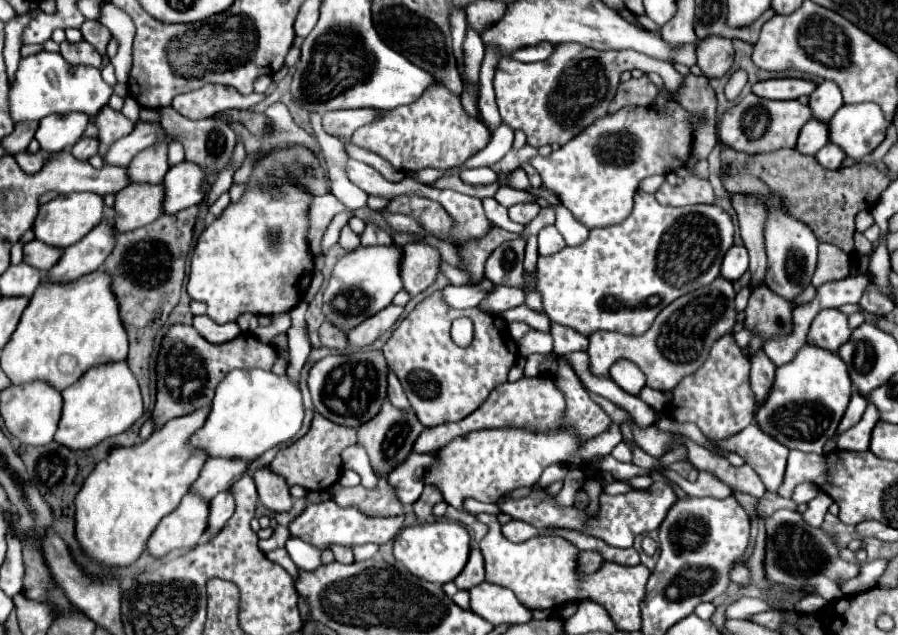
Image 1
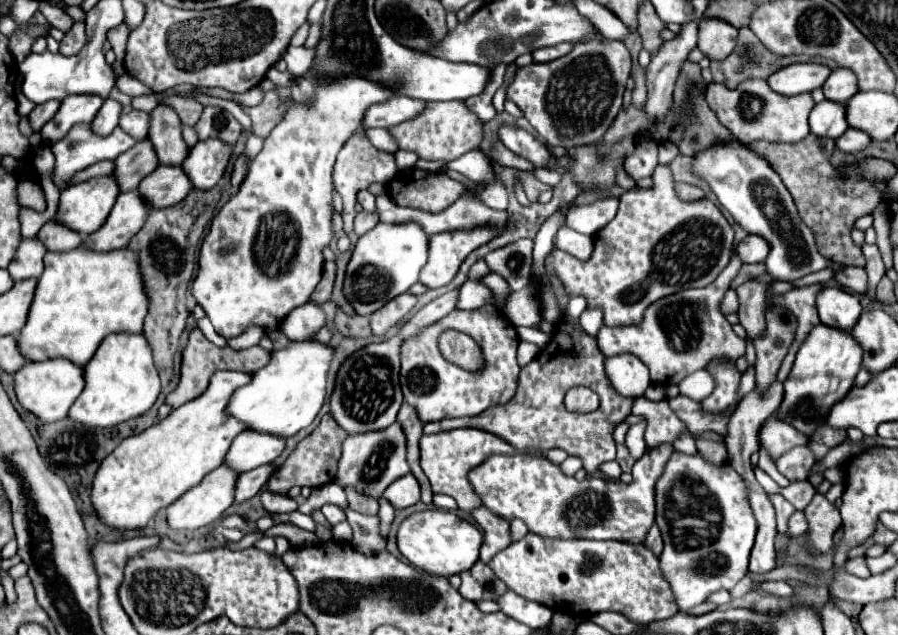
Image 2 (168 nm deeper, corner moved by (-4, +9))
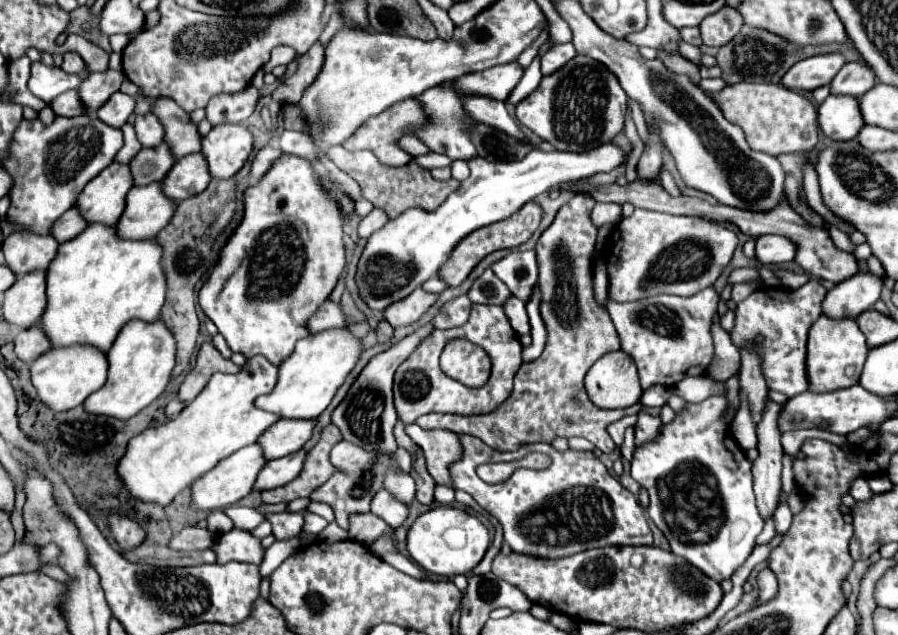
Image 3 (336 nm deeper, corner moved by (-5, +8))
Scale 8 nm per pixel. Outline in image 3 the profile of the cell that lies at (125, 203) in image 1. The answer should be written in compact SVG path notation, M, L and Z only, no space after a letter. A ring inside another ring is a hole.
M198 152L178 160L172 166L172 170L166 174L166 178L160 182L160 186L170 200L182 202L202 192L208 186L208 182L210 182L210 174L206 170L206 160Z

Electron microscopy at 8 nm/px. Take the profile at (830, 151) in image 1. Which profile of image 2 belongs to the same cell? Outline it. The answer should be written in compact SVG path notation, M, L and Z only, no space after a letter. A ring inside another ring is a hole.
M847 129L835 143L843 153L857 153L857 151L863 151L871 143L871 137L865 131Z

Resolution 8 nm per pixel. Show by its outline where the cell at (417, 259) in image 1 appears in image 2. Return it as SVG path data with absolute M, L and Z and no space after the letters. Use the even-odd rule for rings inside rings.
M479 225L473 229L459 229L431 235L429 261L421 269L419 281L429 289L447 285L457 275L459 265L471 251L499 237L505 229L507 227L499 225Z

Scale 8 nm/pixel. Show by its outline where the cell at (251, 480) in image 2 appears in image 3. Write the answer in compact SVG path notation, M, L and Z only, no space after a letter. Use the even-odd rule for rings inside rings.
M298 450L284 458L268 460L266 466L256 476L254 490L270 490L270 488L280 488L280 486L288 484L290 480L294 480L300 474L304 458L306 458L306 452Z

